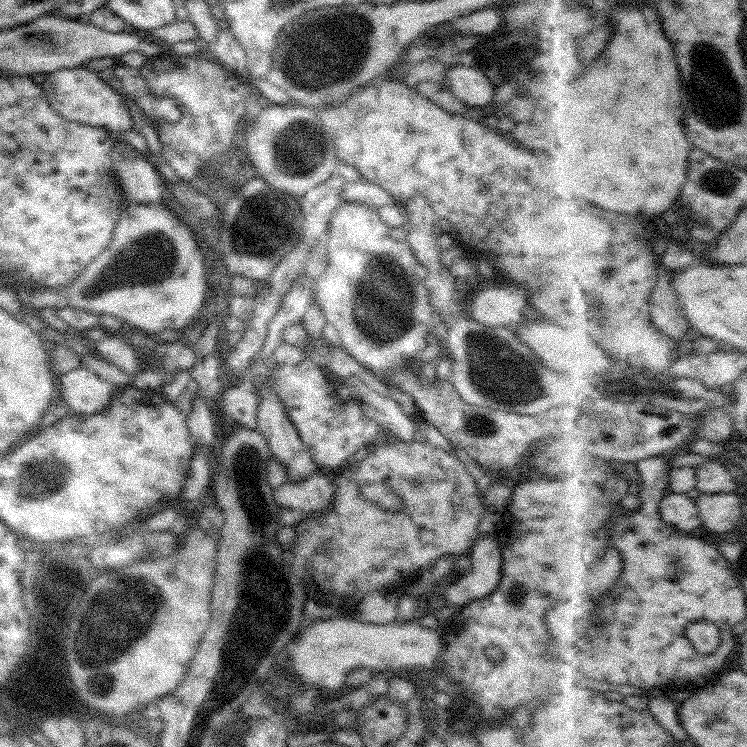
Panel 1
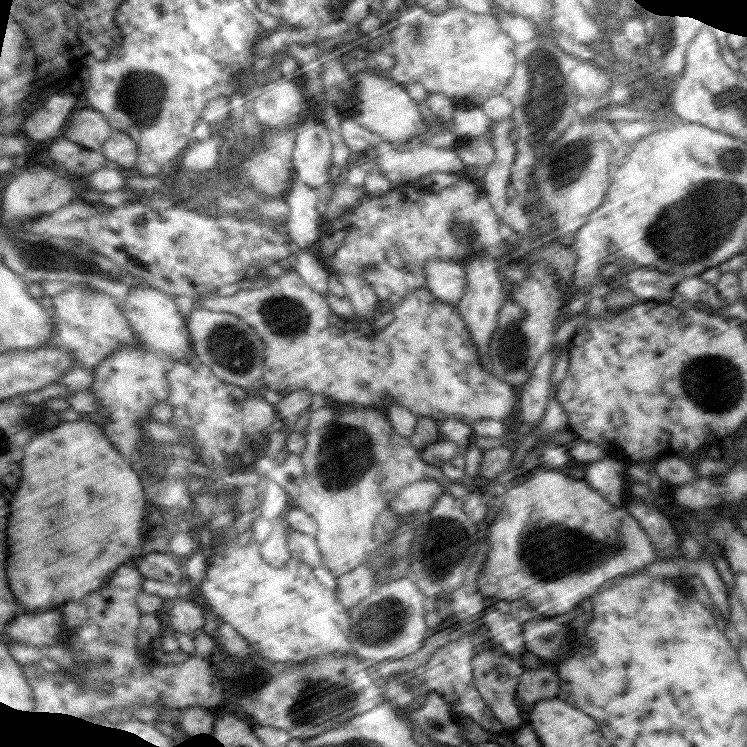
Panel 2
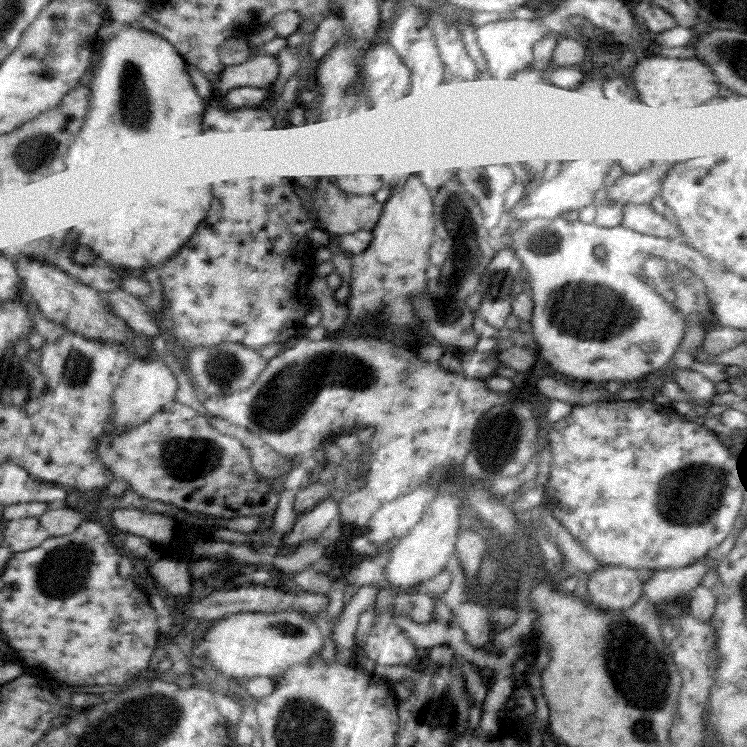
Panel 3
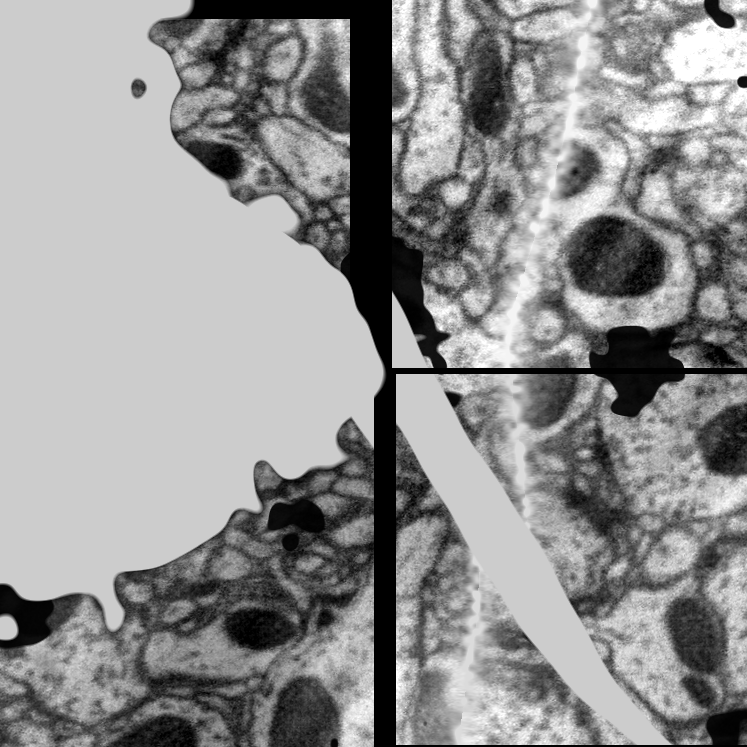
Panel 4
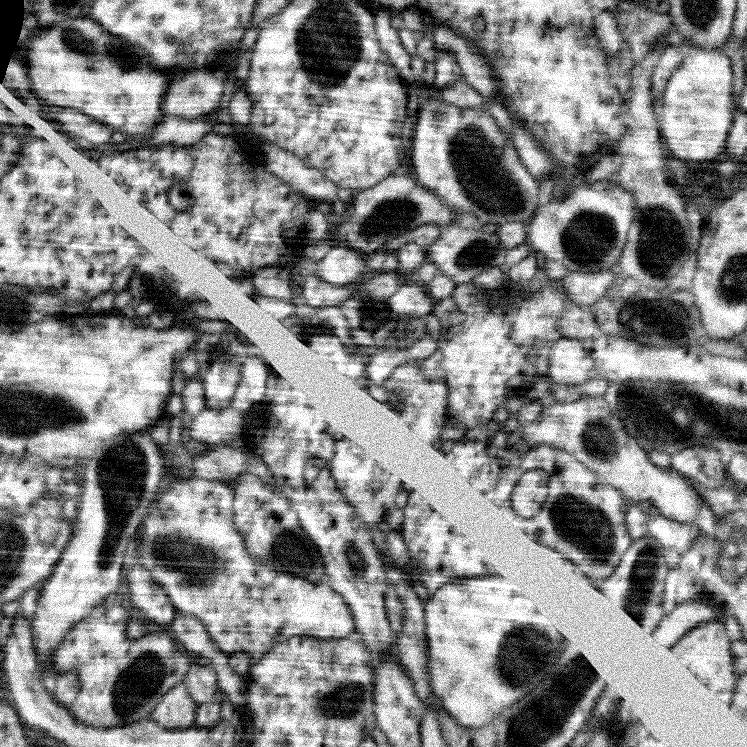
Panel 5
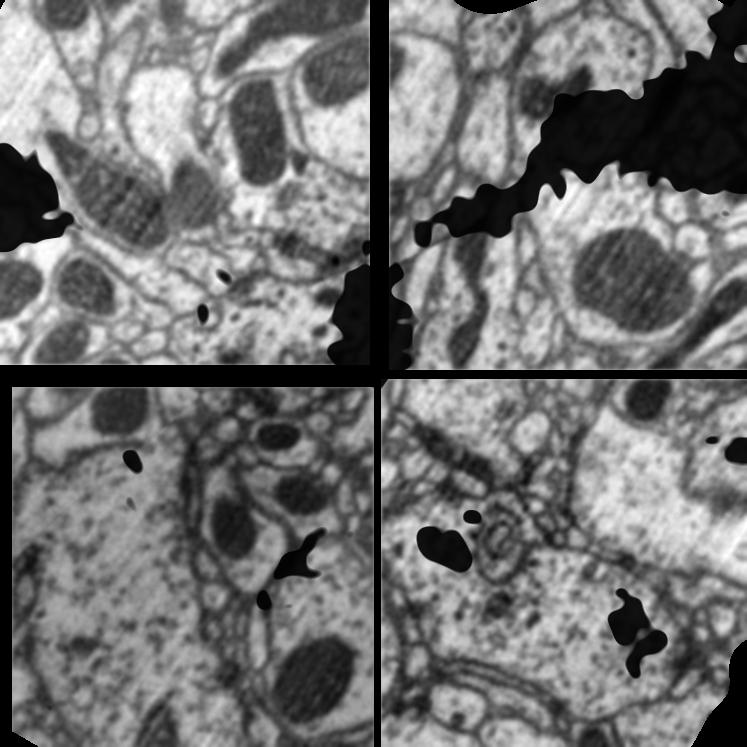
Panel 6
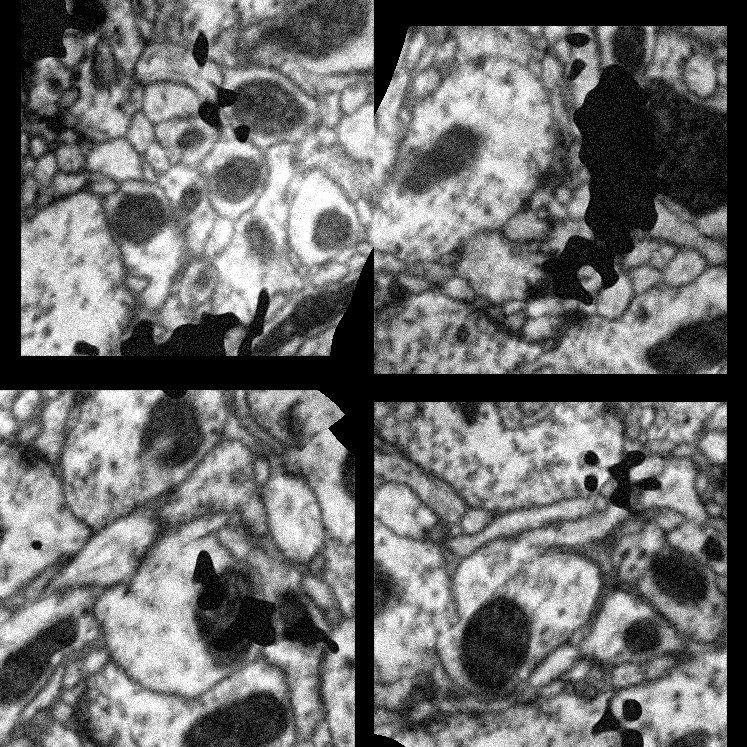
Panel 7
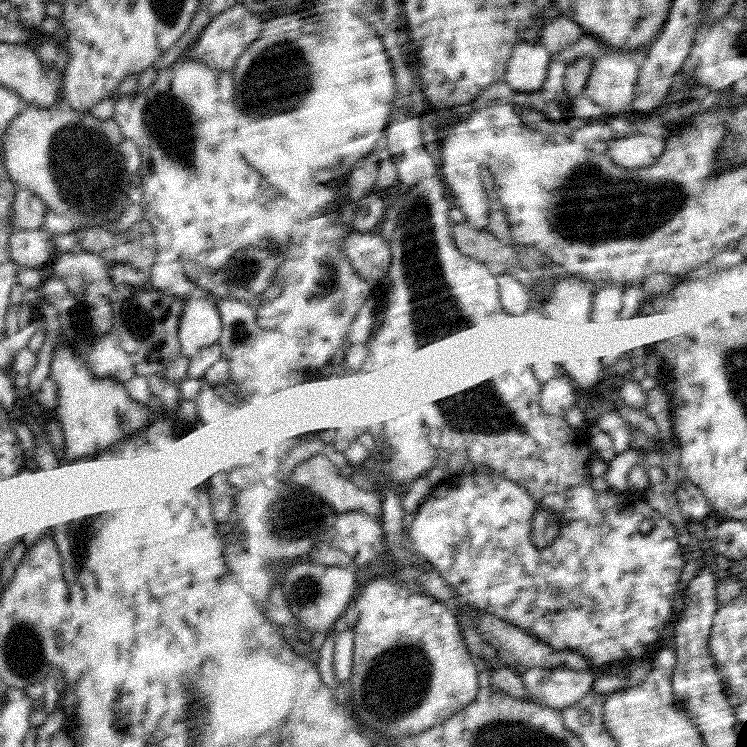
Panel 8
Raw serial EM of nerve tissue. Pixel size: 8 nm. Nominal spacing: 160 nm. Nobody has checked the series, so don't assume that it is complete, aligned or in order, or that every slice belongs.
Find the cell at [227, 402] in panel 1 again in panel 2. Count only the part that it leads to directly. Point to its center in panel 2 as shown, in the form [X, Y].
[424, 360]

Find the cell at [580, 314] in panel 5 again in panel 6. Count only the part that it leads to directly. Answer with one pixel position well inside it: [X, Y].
[154, 315]

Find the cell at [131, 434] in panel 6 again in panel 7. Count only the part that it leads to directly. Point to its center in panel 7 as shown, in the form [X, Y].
[139, 218]

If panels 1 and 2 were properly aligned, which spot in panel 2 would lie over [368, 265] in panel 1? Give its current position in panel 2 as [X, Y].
[345, 489]

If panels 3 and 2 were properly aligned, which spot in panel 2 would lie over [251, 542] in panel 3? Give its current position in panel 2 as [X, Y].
[304, 200]

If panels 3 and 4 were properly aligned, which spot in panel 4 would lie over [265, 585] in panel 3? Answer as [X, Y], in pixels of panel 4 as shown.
[254, 591]

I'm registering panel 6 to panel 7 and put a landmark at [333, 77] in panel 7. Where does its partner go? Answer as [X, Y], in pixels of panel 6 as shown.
[116, 137]

